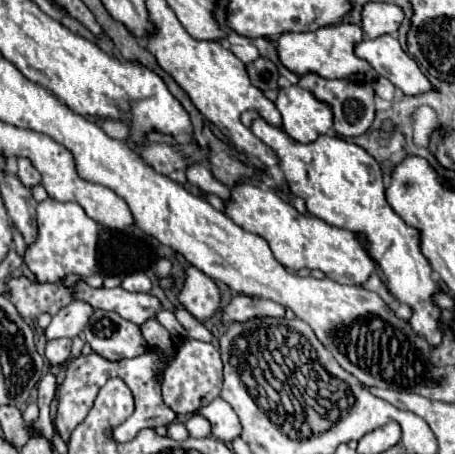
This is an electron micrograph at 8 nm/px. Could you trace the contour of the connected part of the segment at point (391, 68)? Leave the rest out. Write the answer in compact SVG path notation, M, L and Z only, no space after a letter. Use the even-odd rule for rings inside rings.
M393 35L363 39L355 45L355 55L365 59L381 77L389 79L405 95L419 95L431 89L427 77L411 55L407 55Z

